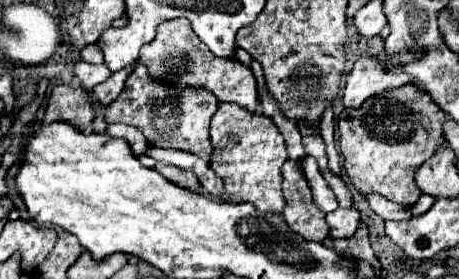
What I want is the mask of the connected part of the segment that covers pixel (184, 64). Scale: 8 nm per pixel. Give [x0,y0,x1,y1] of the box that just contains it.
[140,18,258,112]

